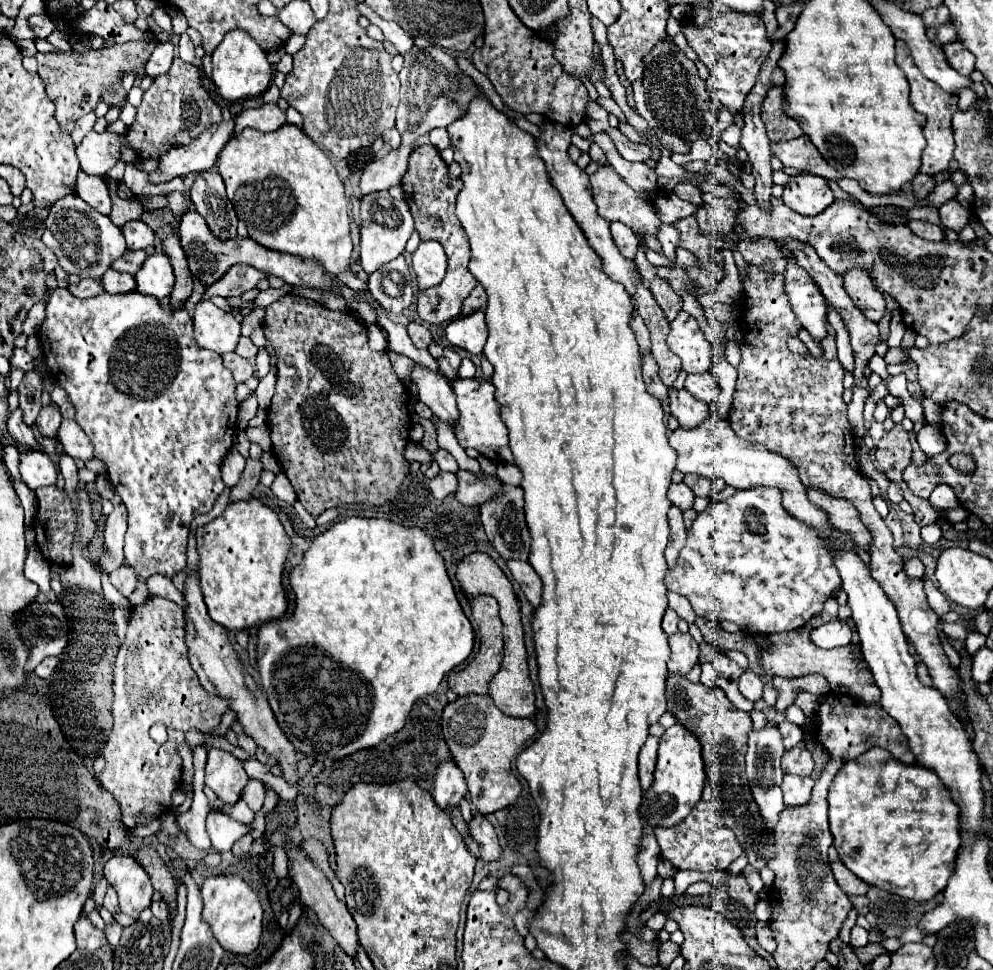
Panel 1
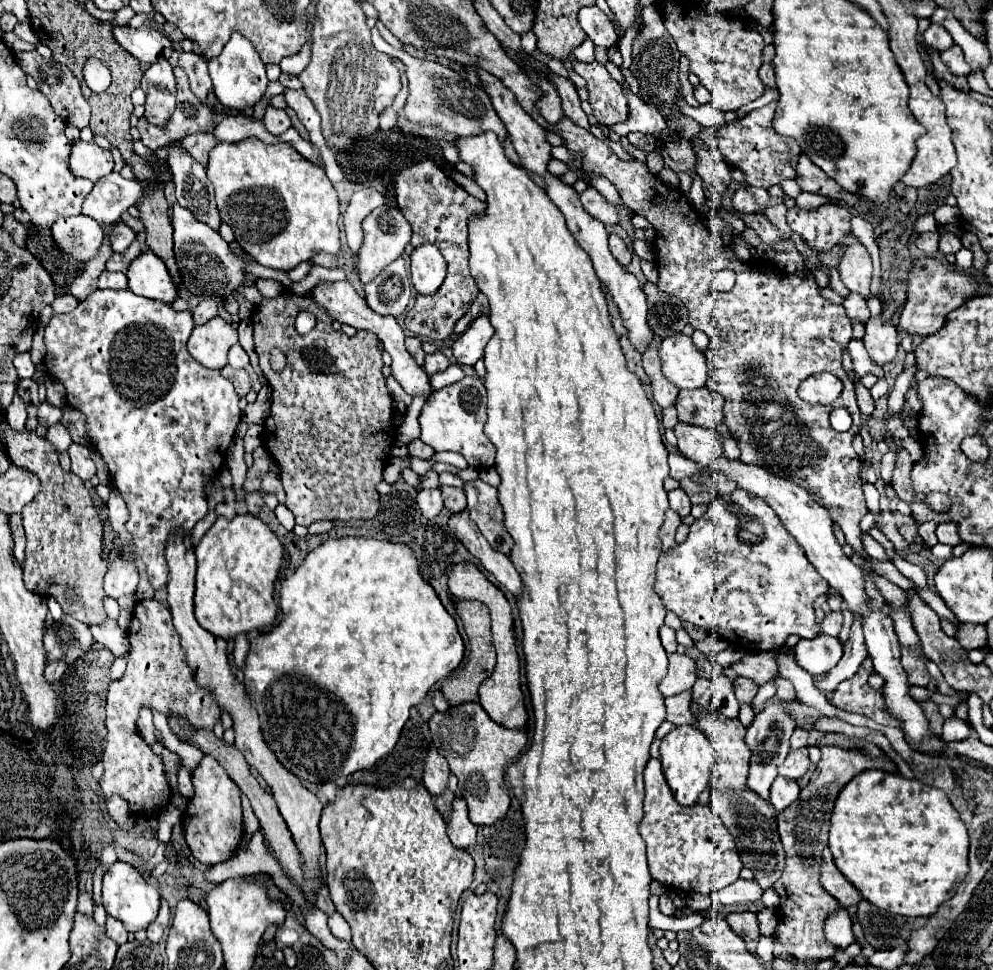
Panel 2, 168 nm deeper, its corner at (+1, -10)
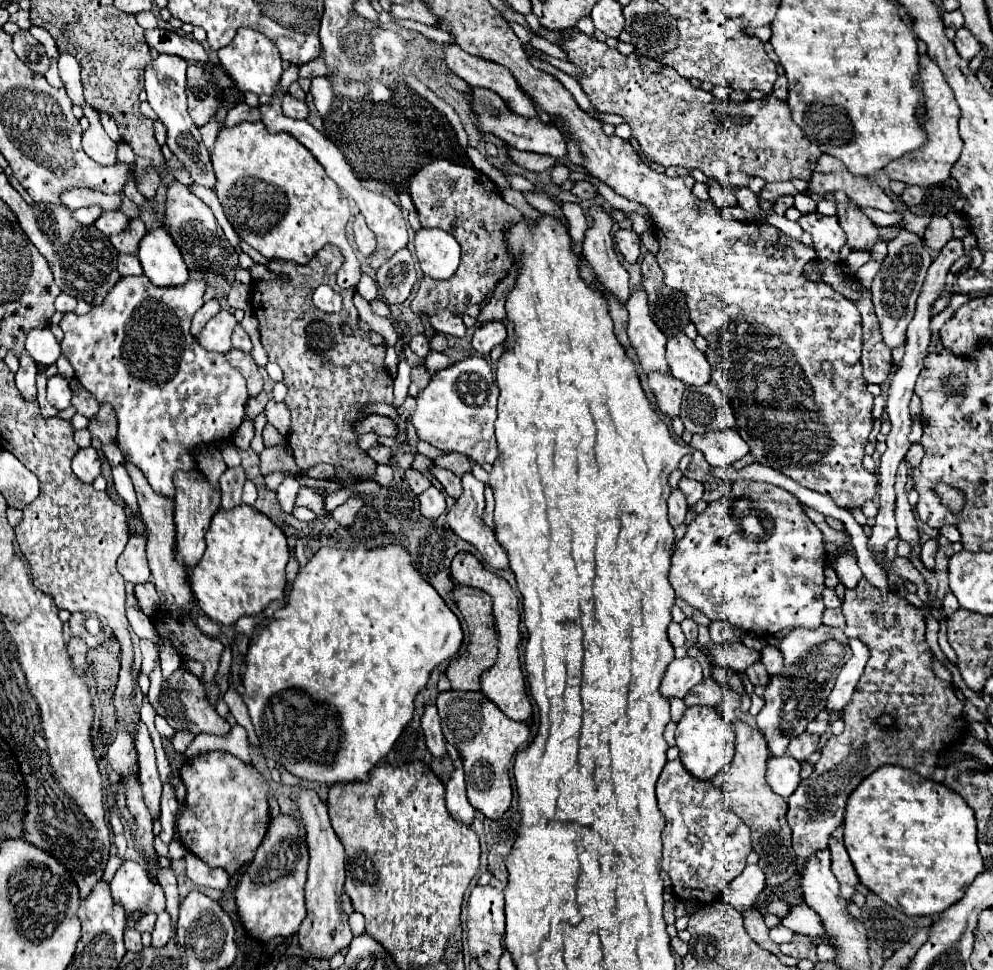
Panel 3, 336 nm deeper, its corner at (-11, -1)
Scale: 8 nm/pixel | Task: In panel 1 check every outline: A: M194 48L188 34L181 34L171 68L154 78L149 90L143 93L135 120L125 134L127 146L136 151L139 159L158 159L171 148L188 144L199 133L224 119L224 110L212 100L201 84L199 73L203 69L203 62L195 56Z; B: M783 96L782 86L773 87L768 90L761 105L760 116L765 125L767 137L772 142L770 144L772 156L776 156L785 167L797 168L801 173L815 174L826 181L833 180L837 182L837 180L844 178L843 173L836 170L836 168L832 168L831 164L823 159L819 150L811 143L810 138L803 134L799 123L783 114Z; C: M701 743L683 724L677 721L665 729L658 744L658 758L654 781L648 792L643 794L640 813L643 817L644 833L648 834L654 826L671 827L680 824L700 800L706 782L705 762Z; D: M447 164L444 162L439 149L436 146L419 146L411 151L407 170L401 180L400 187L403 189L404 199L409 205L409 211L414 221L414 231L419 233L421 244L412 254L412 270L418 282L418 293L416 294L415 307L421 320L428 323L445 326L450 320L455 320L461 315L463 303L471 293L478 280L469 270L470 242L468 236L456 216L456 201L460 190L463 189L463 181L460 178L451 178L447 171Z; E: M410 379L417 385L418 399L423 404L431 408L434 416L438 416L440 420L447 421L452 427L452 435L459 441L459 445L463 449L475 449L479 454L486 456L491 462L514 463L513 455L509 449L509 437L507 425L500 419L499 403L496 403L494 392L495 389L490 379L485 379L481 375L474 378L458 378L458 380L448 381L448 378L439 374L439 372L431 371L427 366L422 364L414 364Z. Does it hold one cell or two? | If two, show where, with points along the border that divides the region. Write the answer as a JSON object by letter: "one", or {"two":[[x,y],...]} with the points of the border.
{"A":{"two":[[176,56],[188,62],[200,69]]},"B":{"two":[[802,134],[789,140],[772,143]]},"C":"one","D":{"two":[[422,241],[435,240],[442,247],[447,258],[447,267],[438,283],[419,289]]},"E":{"two":[[451,382],[449,385],[454,393],[457,410],[457,415],[451,425]]}}

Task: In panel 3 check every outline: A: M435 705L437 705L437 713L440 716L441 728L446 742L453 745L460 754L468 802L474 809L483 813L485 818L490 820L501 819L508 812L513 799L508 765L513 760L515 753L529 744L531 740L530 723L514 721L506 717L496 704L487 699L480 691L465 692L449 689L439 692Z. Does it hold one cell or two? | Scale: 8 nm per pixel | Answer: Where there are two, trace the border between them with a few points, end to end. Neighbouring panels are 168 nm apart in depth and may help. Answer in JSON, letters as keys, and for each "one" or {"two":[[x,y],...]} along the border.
{"A":"one"}

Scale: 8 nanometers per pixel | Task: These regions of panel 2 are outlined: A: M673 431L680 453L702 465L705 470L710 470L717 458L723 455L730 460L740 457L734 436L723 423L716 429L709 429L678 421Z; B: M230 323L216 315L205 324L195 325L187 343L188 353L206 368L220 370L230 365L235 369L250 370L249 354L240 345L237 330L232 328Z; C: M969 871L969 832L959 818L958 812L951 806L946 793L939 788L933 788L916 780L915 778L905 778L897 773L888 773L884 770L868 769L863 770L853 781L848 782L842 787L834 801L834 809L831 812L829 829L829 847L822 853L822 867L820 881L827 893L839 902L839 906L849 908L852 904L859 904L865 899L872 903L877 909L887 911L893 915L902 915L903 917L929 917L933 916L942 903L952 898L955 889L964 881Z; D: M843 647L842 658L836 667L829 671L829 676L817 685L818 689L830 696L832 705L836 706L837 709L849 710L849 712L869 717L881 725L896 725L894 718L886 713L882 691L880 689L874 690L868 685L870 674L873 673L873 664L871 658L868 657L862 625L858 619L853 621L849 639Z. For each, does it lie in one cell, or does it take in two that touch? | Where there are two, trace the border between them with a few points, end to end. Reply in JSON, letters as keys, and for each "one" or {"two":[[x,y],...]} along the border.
{"A":{"two":[[716,429],[715,431],[722,440],[723,454]]},"B":{"two":[[238,343],[235,343],[227,351],[228,364]]},"C":{"two":[[828,847],[837,869],[857,889],[863,898]]},"D":{"two":[[867,657],[861,662],[857,672],[843,680],[830,695]]}}

